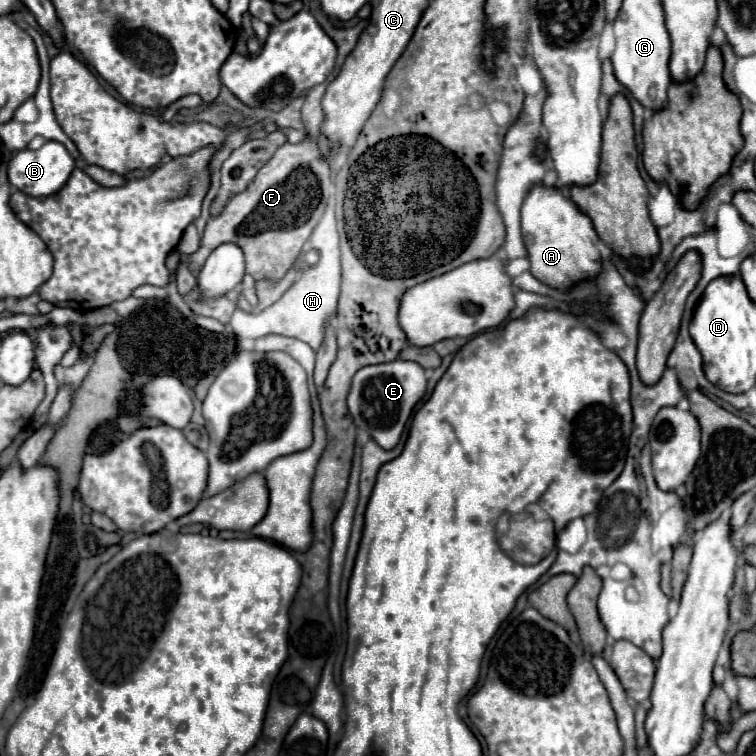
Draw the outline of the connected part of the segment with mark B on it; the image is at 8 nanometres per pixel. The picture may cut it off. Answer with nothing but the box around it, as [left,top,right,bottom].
[8,141,74,197]

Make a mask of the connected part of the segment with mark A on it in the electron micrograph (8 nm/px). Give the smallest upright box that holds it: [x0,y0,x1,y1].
[522,185,602,291]

